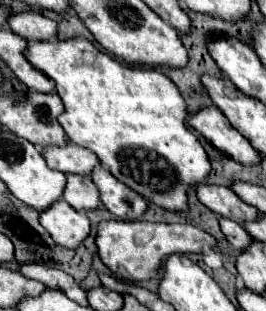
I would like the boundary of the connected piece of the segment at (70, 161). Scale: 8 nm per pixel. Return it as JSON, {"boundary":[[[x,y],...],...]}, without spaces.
{"boundary":[[[68,143],[64,147],[48,145],[42,149],[42,155],[52,169],[58,169],[62,173],[90,175],[94,165],[98,165],[98,157],[90,149],[84,149],[74,143]]]}

